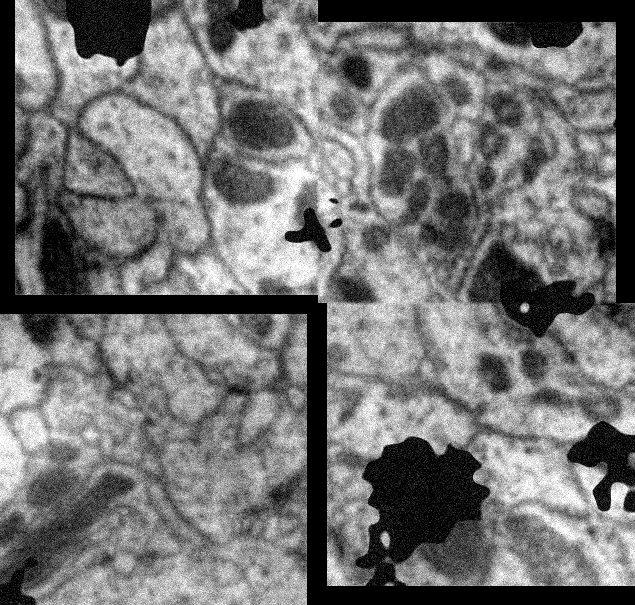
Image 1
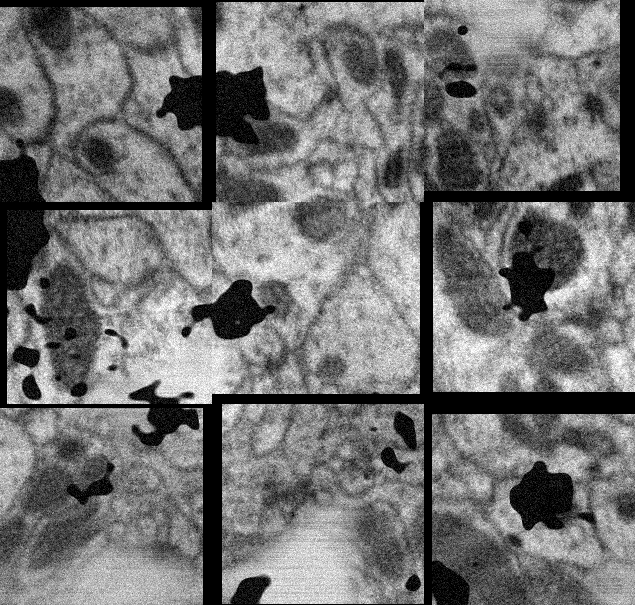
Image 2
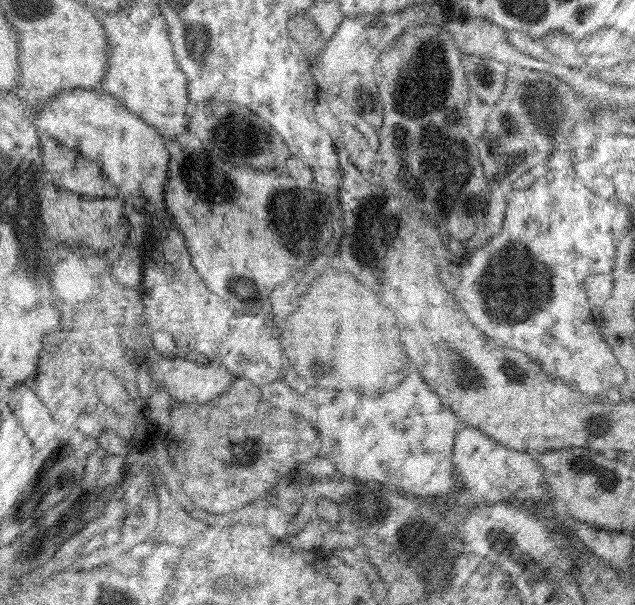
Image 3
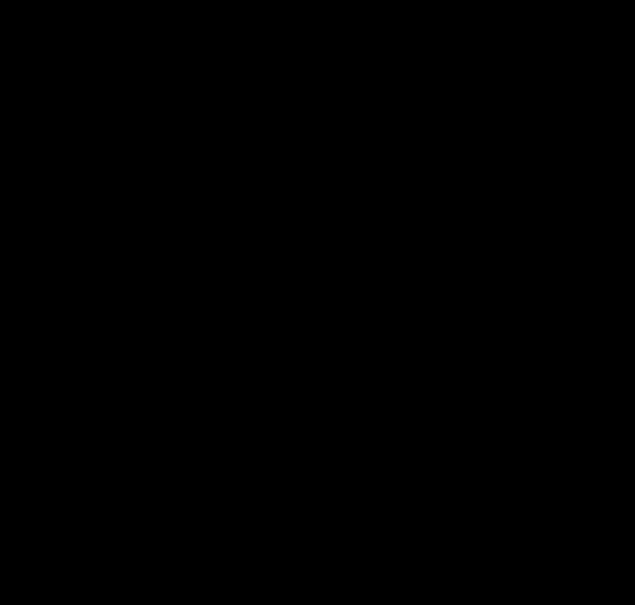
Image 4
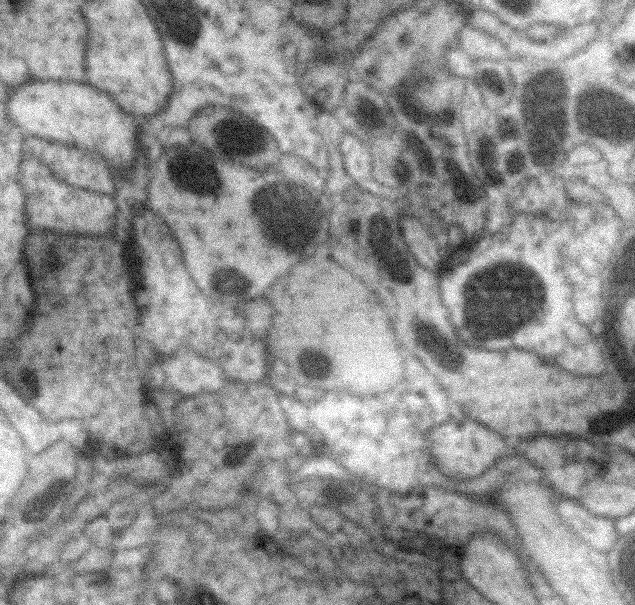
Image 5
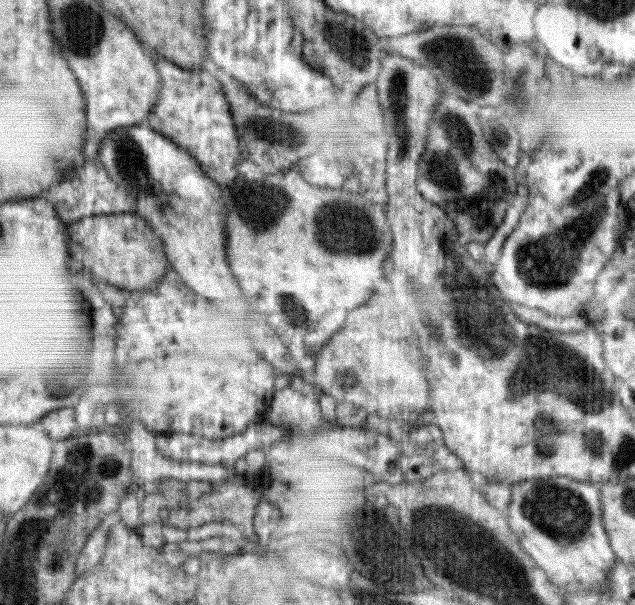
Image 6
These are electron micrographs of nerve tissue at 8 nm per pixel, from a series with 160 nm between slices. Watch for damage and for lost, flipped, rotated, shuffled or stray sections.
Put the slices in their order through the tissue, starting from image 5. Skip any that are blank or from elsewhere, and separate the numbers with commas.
5, 3, 1, 2, 6

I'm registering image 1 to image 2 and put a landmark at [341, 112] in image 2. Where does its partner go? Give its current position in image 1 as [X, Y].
[318, 133]

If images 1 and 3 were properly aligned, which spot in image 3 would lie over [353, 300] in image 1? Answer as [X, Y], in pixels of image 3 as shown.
[373, 278]

